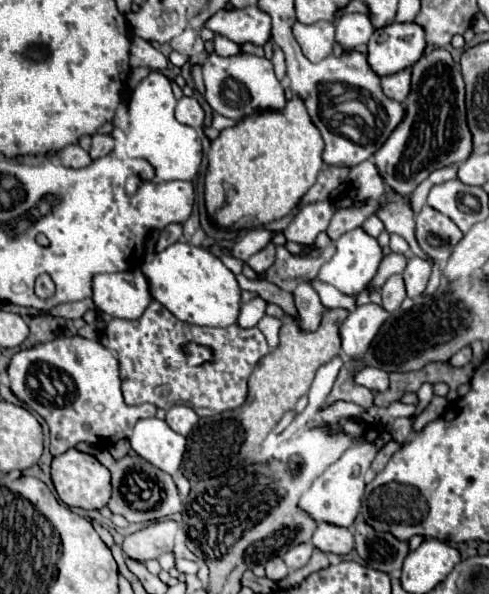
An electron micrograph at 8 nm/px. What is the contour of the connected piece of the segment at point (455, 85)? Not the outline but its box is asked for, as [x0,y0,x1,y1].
[374,48,472,198]

